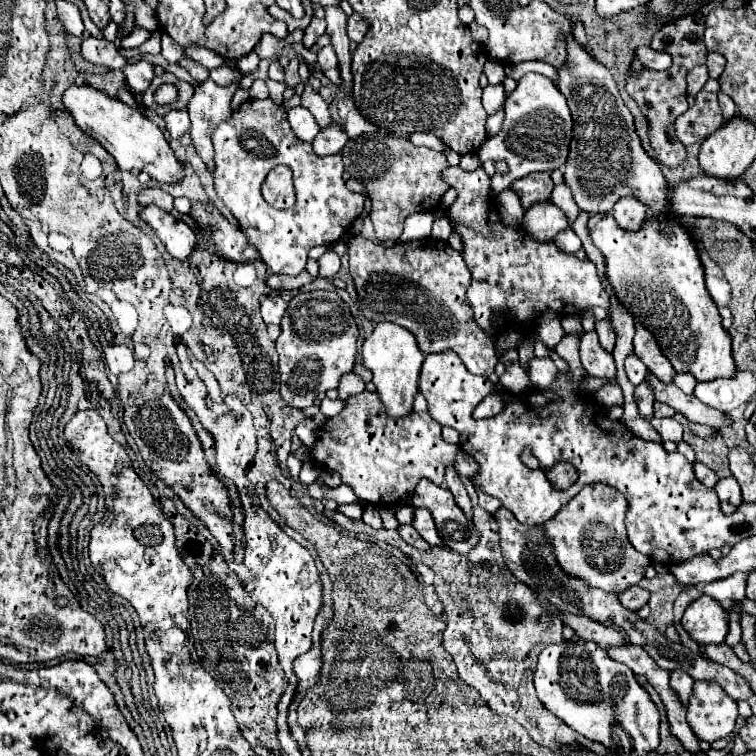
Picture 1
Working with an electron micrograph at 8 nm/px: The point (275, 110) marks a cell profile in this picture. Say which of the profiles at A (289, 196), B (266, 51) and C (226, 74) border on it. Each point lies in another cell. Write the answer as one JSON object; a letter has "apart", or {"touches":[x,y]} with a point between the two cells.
{"A":{"touches":[293,184]},"B":"apart","C":"apart"}

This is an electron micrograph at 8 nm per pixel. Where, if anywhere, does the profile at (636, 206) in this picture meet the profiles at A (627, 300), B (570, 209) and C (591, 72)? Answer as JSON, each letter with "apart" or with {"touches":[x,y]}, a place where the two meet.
{"A":{"touches":[627,228]},"B":"apart","C":{"touches":[634,196]}}

